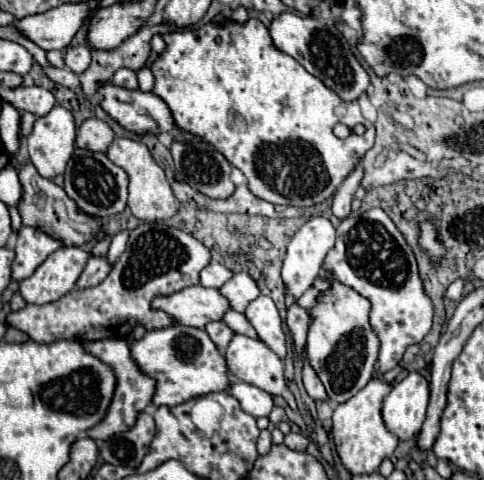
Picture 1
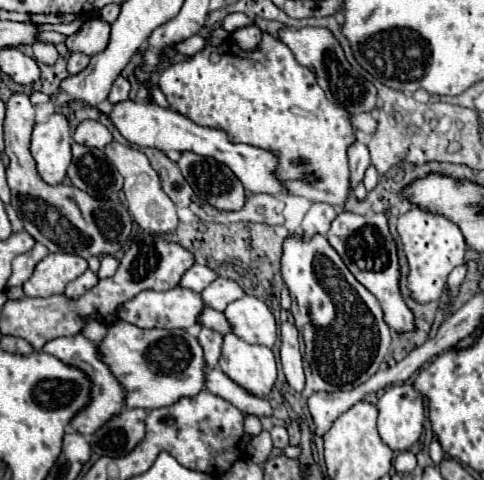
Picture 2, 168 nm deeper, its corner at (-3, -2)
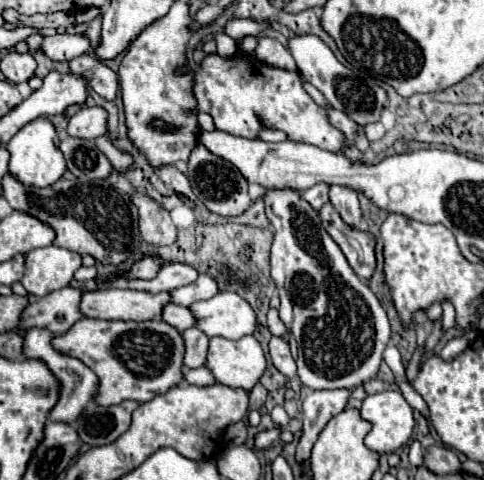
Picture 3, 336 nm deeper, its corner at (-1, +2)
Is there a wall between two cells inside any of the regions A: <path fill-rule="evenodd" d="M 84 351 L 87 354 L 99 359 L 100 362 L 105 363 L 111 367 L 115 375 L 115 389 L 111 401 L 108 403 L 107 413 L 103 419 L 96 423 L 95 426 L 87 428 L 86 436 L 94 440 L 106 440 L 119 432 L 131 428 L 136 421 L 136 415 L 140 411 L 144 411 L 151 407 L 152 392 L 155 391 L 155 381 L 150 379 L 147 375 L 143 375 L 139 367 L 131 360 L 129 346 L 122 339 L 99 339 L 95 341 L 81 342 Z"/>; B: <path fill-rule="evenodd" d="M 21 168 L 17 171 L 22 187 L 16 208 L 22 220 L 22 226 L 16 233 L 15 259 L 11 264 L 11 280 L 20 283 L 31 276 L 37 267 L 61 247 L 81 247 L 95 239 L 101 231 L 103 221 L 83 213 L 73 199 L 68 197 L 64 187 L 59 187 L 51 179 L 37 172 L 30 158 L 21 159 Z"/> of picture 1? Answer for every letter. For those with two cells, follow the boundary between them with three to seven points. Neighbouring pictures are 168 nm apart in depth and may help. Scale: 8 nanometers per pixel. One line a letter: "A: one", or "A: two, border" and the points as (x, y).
A: one
B: two, border (22, 226), (33, 226), (58, 240), (62, 246)

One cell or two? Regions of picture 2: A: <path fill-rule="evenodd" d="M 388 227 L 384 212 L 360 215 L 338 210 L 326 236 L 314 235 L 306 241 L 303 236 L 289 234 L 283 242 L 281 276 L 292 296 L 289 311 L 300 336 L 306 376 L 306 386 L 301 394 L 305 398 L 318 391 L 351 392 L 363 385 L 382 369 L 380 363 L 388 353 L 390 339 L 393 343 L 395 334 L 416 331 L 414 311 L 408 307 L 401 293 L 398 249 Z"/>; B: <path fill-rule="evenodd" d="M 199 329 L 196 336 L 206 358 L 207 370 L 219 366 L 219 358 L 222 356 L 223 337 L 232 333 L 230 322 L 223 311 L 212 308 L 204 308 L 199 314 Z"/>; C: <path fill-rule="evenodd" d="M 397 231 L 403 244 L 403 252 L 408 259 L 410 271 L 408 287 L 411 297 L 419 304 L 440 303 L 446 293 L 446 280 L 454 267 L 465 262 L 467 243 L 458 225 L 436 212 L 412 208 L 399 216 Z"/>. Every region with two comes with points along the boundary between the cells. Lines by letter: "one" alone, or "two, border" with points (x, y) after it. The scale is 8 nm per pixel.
A: two, border (326, 236), (325, 239), (349, 272), (379, 302), (383, 321), (394, 334)
B: two, border (200, 326), (211, 328), (224, 336)
C: one

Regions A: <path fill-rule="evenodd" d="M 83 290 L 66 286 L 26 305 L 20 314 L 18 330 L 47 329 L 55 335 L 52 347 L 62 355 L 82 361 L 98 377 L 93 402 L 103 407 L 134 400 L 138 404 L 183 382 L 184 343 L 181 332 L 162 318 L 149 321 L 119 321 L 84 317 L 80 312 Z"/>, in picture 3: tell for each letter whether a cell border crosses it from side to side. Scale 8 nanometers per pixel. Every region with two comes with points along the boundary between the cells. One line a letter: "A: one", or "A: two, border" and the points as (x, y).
A: two, border (83, 317), (79, 318), (64, 332), (55, 335)

